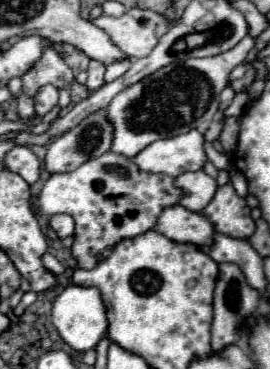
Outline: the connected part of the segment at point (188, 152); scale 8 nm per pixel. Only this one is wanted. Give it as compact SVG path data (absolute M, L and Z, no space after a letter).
M198 130L156 140L144 150L140 150L132 160L142 172L160 172L172 178L188 170L202 170L206 162L204 136Z

